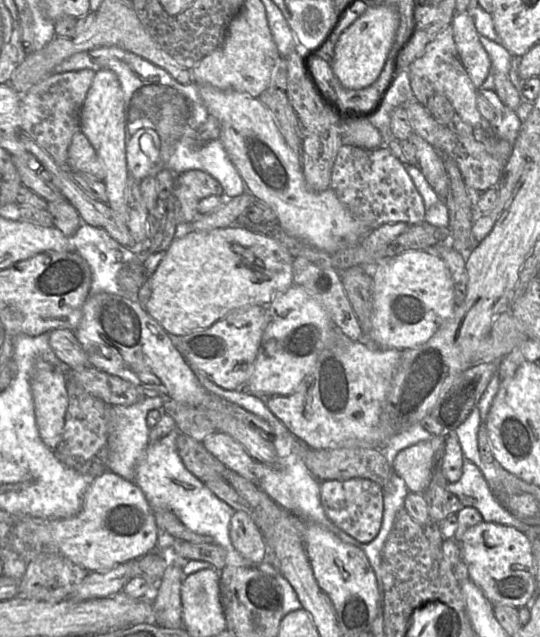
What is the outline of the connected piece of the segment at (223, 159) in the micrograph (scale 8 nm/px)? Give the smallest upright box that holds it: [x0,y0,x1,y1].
[53,46,247,199]

